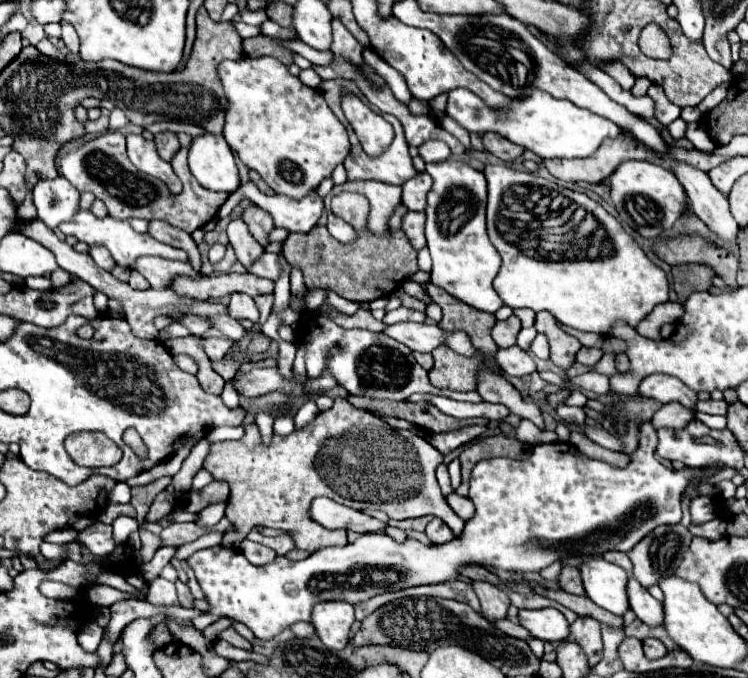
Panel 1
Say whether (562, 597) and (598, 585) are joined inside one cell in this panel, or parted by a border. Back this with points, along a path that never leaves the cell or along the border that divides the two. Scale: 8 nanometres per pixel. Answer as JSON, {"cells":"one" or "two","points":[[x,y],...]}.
{"cells":"two","points":[[586,595],[588,599],[591,599],[597,606],[604,608],[607,612],[623,617]]}

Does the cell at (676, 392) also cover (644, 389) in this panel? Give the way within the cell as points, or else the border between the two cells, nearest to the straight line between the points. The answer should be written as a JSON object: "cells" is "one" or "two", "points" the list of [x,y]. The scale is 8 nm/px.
{"cells":"one","points":[[660,393]]}

